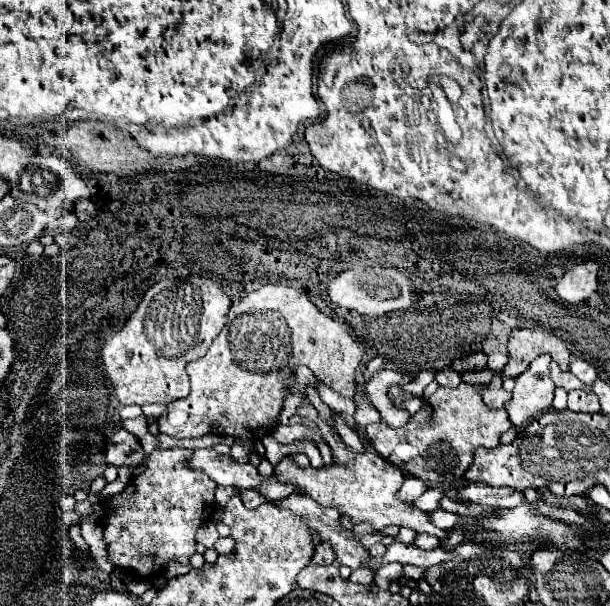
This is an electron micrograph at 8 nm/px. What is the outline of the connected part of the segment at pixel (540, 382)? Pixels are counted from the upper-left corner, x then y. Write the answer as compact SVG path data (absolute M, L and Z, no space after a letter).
M540 355L520 377L516 377L516 387L506 409L514 427L526 427L532 417L552 407L556 387L550 379L550 361L550 357Z

